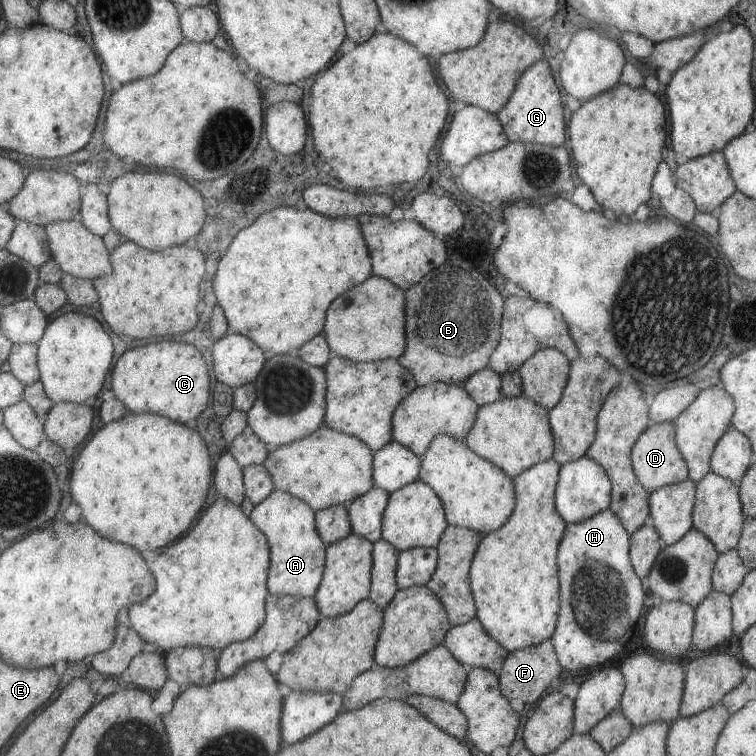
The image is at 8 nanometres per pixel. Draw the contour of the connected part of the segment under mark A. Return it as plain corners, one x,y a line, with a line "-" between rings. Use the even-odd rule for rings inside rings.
275,488
265,501
254,505
250,517
270,542
270,594
314,598
326,573
328,547
318,531
316,510
301,497

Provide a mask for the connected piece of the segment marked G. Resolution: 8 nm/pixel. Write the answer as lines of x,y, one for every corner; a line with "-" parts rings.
545,58
528,66
517,79
507,102
494,114
509,141
559,147
565,140
563,102

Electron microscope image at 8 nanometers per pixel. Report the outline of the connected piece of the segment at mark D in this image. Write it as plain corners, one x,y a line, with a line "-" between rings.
669,421
649,423
631,447
630,463
633,474
648,494
662,486
672,485
688,478
685,461
675,442
674,424

